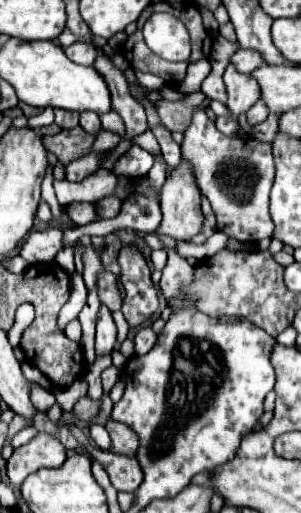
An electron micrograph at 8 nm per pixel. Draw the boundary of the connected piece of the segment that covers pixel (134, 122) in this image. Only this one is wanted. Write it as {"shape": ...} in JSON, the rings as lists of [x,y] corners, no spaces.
{"shape":[[[99,53],[99,57],[95,59],[95,69],[105,77],[109,91],[111,91],[111,101],[113,101],[113,109],[121,115],[121,119],[125,121],[127,127],[127,135],[135,137],[143,131],[147,131],[147,115],[145,109],[139,101],[135,101],[129,93],[127,81],[123,77],[121,71],[117,71],[117,67],[111,65],[109,57],[105,57],[103,53]]]}

